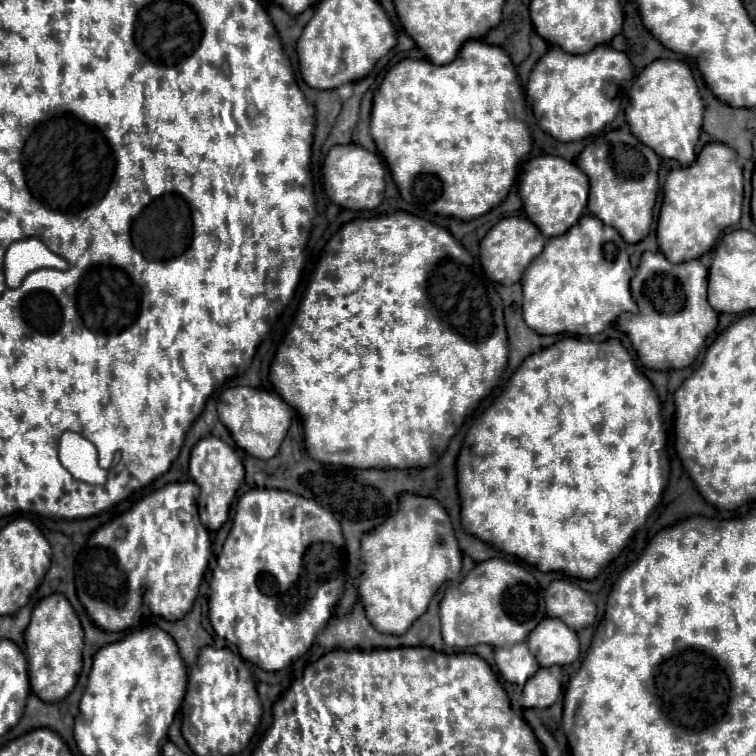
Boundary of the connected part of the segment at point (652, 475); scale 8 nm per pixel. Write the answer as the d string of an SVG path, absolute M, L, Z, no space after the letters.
M564 338L550 348L540 350L538 354L528 356L522 366L510 378L504 394L474 422L474 440L472 428L468 430L462 450L456 460L458 472L458 494L462 502L462 528L466 534L474 534L482 542L518 556L520 560L536 566L540 572L561 572L571 578L594 580L602 568L606 568L628 544L636 530L640 530L647 521L648 514L658 506L668 482L670 466L666 454L666 434L662 426L660 413L661 404L658 402L656 390L650 380L636 368L632 356L618 340L608 342L590 342L578 338Z

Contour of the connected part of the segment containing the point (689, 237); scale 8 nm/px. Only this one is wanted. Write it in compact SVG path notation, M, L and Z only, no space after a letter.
M710 142L702 148L696 162L686 168L670 170L664 182L664 202L658 214L658 246L672 264L700 258L718 240L718 236L740 222L742 210L742 166L736 152L722 144Z

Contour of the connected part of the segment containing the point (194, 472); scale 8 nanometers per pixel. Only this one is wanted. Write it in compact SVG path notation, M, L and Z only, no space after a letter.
M206 436L198 440L190 452L190 478L200 486L198 510L201 523L209 531L216 532L229 519L230 508L244 480L244 466L232 446L216 436Z

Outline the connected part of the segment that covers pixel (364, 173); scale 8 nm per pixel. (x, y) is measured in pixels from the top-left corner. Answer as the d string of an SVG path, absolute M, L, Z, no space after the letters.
M356 144L332 146L324 160L324 188L330 200L348 210L374 210L384 198L386 168L374 152Z

